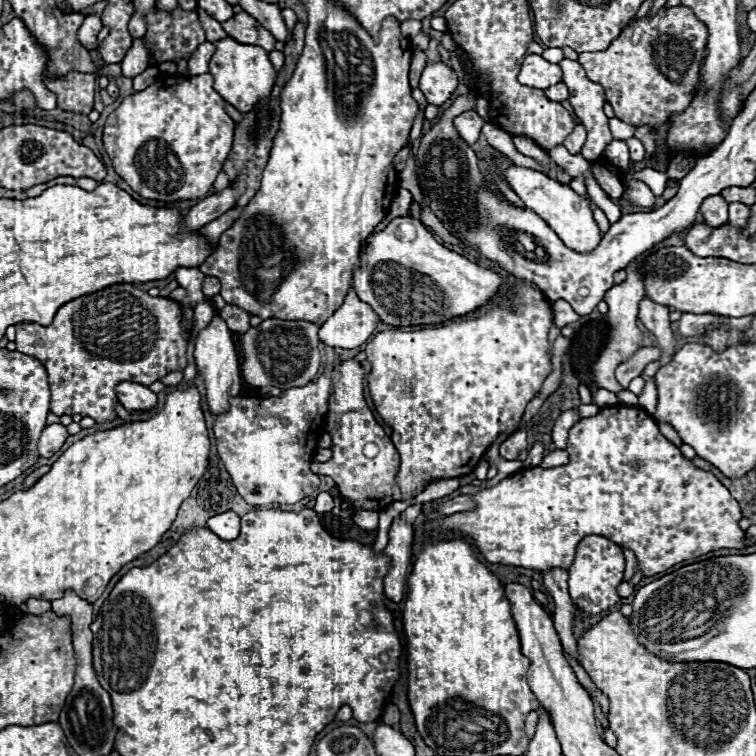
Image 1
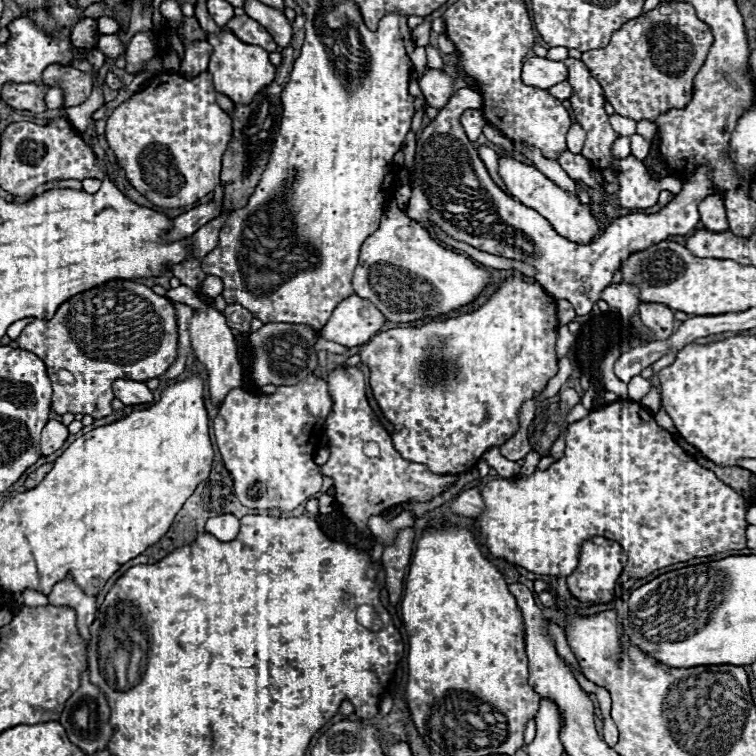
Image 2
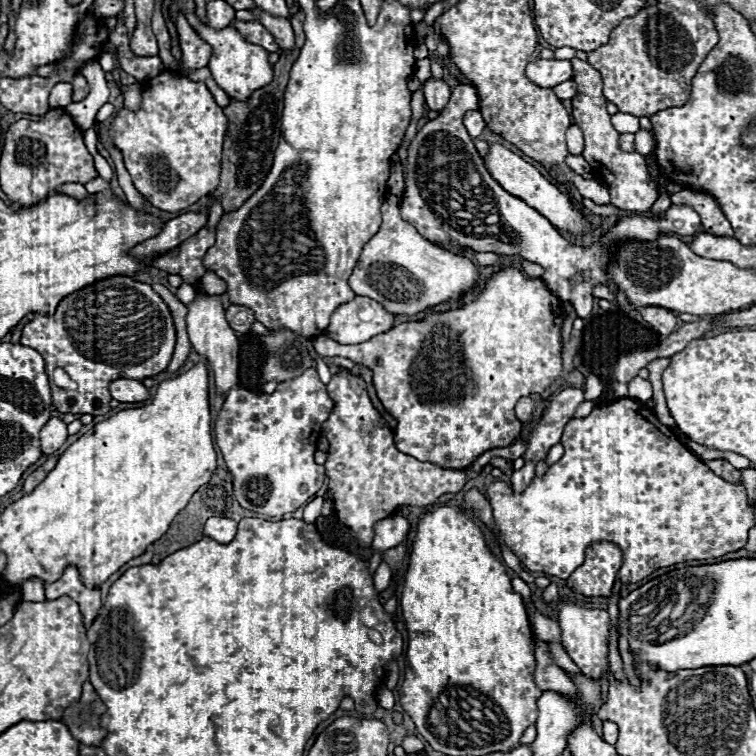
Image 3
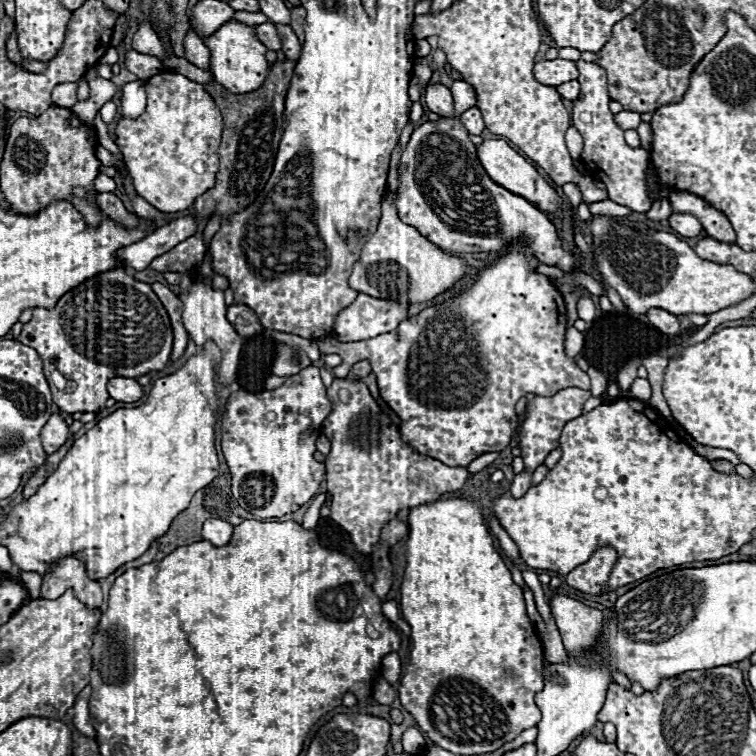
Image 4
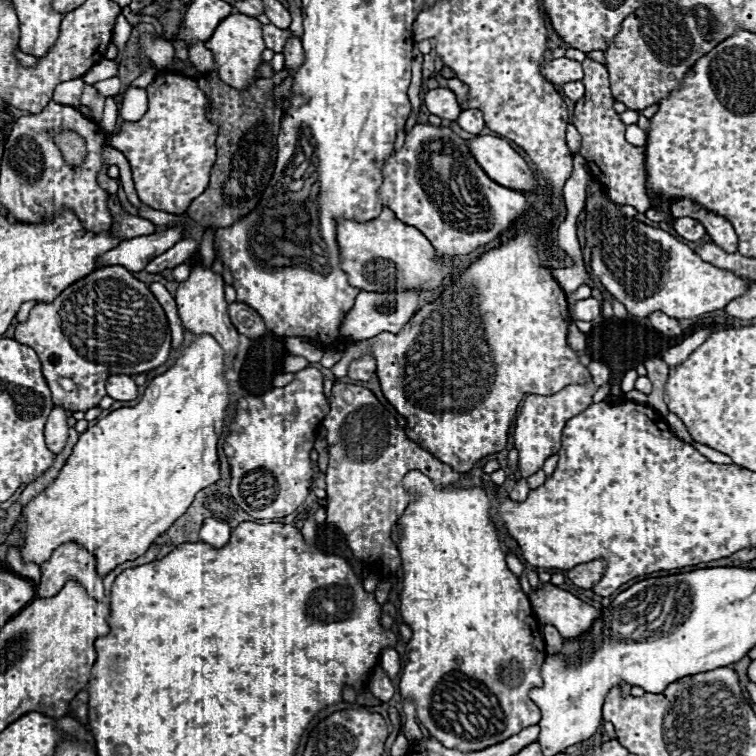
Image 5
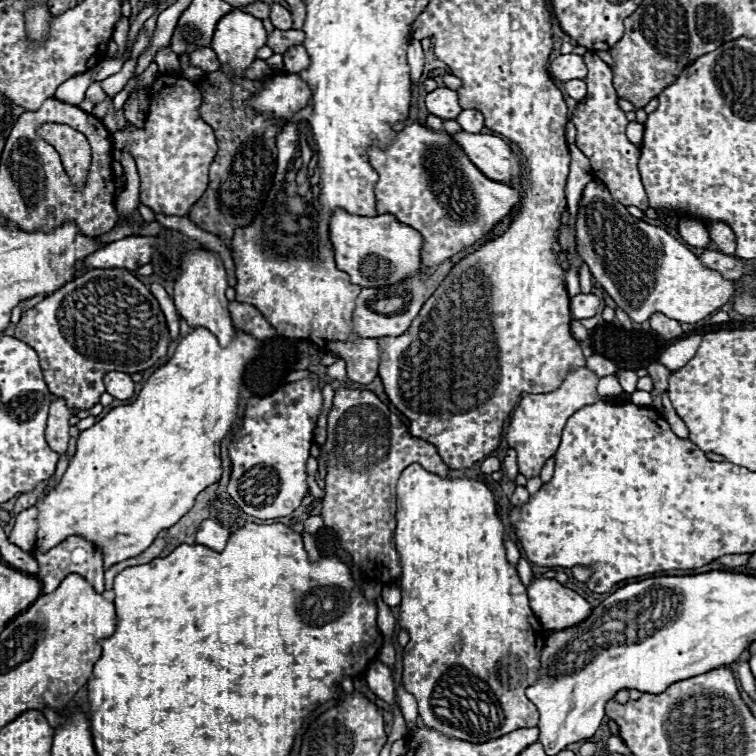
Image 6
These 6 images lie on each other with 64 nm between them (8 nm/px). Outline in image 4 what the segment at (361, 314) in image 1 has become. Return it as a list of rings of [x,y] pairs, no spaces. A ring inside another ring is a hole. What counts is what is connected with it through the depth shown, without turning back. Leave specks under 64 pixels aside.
[[[358,294],[358,298],[344,308],[334,322],[332,336],[340,342],[368,340],[384,332],[392,332],[408,316],[406,304],[396,304],[390,300],[378,300],[368,294]]]

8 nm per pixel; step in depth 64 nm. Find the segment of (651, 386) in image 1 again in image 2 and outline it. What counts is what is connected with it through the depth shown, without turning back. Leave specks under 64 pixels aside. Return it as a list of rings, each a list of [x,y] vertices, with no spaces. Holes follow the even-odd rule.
[[[652,388],[650,390],[650,394],[646,396],[646,398],[642,398],[642,402],[640,402],[642,406],[646,406],[650,412],[658,412],[658,408],[660,408],[660,396],[658,396],[658,392],[656,392],[656,388]]]

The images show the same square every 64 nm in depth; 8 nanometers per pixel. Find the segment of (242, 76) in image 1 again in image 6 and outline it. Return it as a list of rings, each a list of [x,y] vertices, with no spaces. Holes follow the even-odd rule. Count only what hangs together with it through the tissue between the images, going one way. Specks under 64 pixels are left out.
[[[232,8],[220,18],[210,48],[222,62],[222,72],[232,76],[244,76],[244,70],[256,60],[258,48],[266,44],[266,30],[262,20]]]

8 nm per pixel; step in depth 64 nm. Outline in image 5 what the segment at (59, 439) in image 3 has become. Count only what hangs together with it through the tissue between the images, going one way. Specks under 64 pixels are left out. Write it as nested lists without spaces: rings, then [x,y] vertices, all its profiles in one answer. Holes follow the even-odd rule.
[[[54,406],[54,410],[48,416],[46,428],[44,428],[44,436],[46,436],[46,446],[54,452],[60,454],[66,440],[68,440],[68,422],[66,422],[66,410],[60,406]]]

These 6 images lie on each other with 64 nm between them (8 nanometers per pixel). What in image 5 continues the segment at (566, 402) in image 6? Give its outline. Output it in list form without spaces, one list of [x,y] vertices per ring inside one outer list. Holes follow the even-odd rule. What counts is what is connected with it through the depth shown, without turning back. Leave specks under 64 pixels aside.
[[[588,378],[586,384],[568,384],[566,388],[562,388],[556,394],[550,394],[550,396],[530,394],[530,396],[524,398],[522,408],[516,414],[516,424],[514,424],[514,430],[512,430],[514,448],[520,452],[518,464],[520,464],[522,478],[536,474],[542,468],[544,460],[560,450],[560,436],[562,436],[564,424],[570,418],[584,412],[592,404],[594,392],[596,392],[594,380]]]

